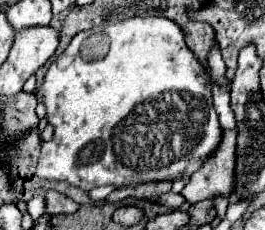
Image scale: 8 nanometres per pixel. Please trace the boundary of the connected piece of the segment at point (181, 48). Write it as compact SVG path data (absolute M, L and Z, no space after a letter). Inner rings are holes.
M128 18L104 26L102 32L110 38L110 50L102 60L82 60L80 46L88 32L80 32L52 62L38 88L36 96L44 102L46 118L54 126L54 138L42 144L38 176L64 180L86 192L104 184L122 188L162 178L188 178L214 152L222 128L210 98L210 80L188 50L182 30L168 18Z

